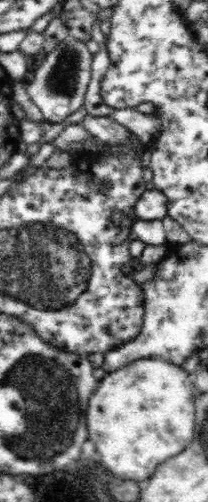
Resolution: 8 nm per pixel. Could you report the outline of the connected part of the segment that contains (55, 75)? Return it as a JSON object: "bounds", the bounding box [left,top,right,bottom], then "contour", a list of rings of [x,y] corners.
{"bounds":[24,38,93,123],"contour":[[[73,38],[63,40],[53,52],[47,54],[45,62],[39,65],[31,81],[24,85],[26,94],[43,112],[44,120],[49,123],[61,122],[84,105],[85,94],[91,82],[92,59],[93,54],[89,52],[86,43]]]}

